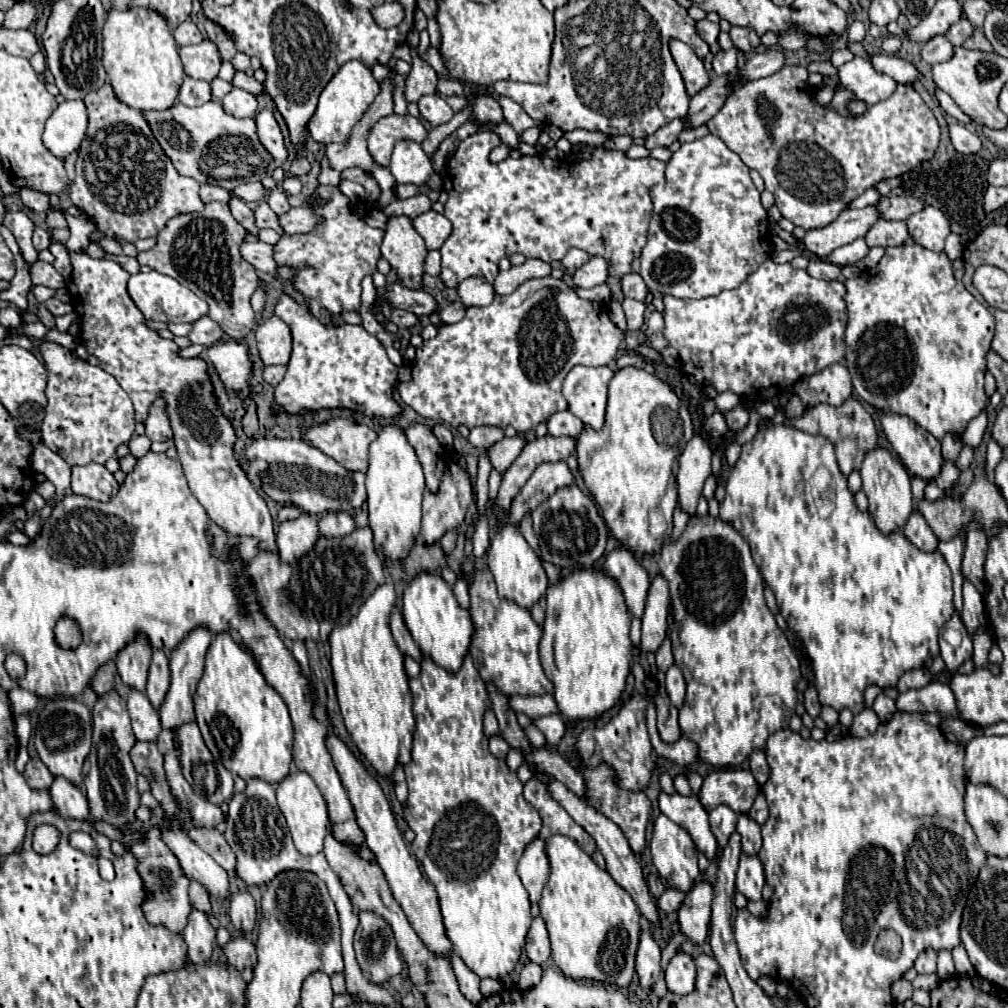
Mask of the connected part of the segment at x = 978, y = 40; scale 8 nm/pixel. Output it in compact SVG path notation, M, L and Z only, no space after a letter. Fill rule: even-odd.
M975 30L975 34L963 46L969 48L969 50L983 50L983 52L991 52L993 50L991 44L989 44L989 40L985 38L985 34L981 30Z

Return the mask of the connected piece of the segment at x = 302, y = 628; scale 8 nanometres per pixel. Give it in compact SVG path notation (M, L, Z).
M369 528L353 530L341 538L319 538L317 550L311 550L293 566L281 562L277 552L259 552L257 558L247 562L245 574L253 580L265 616L283 638L291 640L315 638L327 642L331 630L349 624L365 598L369 598L377 586L385 584L383 560L377 556Z

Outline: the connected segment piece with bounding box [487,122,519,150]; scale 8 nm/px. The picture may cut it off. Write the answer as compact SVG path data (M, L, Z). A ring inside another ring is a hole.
M503 122L503 124L487 124L487 126L493 128L501 136L501 140L503 140L505 146L517 150L517 146L519 146L519 134L507 122Z

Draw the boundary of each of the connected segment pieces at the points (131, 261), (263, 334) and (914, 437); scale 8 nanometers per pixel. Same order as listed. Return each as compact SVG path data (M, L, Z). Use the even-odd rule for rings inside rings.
M107 256L107 258L111 258L117 264L121 264L129 274L137 274L141 270L141 266L139 266L139 262L135 258L129 258L129 256Z
M271 316L263 324L259 324L259 328L255 330L255 338L259 356L265 366L285 366L289 362L291 330L281 318Z
M879 412L879 416L883 432L893 450L905 462L905 468L923 480L937 478L937 474L941 474L941 466L945 464L941 456L941 442L907 416L885 412Z

